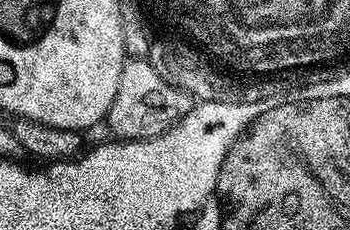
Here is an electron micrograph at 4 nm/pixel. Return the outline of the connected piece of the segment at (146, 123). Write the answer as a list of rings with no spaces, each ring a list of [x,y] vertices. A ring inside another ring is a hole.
[[[128,59],[122,68],[116,99],[112,99],[108,125],[114,128],[115,138],[123,141],[149,141],[151,137],[159,137],[172,128],[181,117],[188,115],[195,104],[193,97],[164,83],[164,79],[160,79],[160,75],[156,75],[150,66],[149,60]]]

